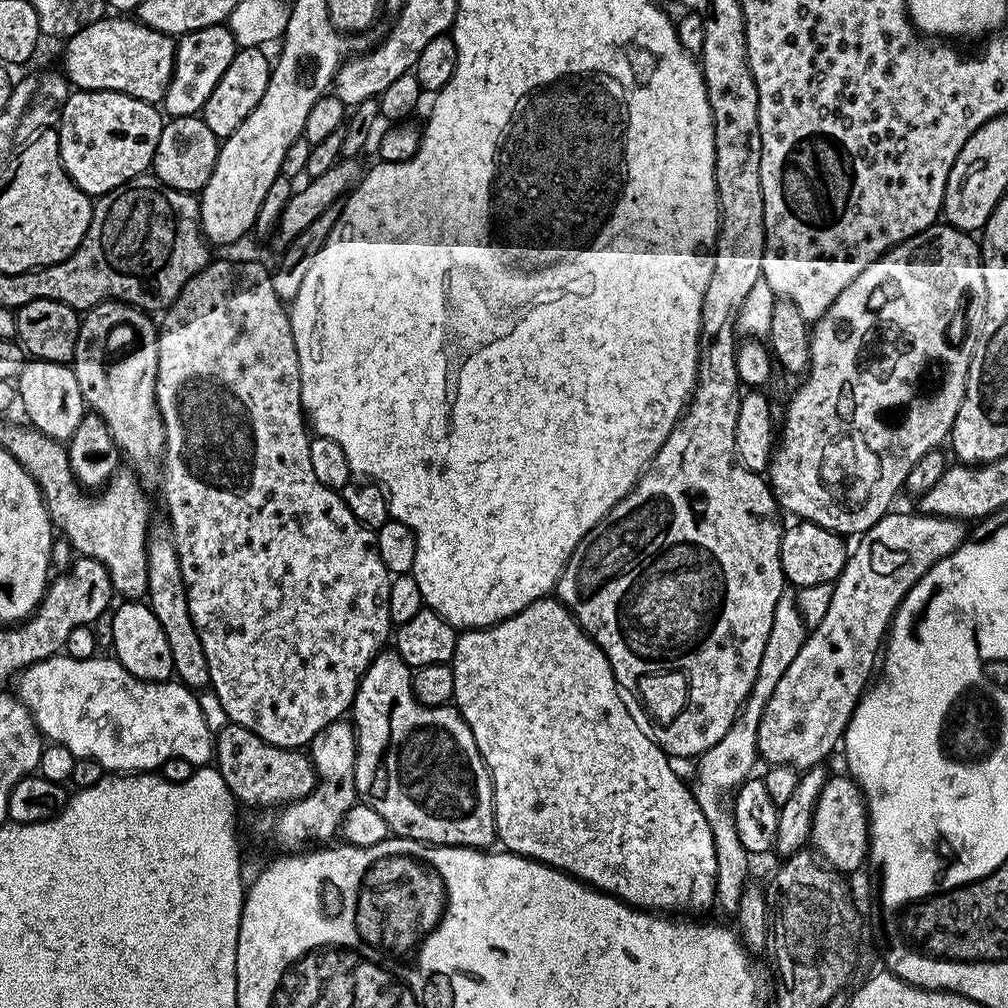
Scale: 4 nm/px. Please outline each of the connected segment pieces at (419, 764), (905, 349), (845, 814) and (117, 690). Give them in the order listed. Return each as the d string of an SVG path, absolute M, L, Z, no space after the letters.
M384 650L372 660L372 665L364 671L360 685L356 687L356 696L352 699L350 720L356 730L356 795L359 803L373 807L385 819L389 833L393 837L401 836L407 840L417 840L423 844L441 844L455 848L491 849L497 843L496 808L492 805L492 775L484 764L482 754L478 750L478 742L474 742L474 734L468 723L460 716L460 709L448 704L430 706L423 704L412 689L413 669L395 651Z
M937 222L917 236L904 240L901 244L879 256L838 298L834 298L834 306L822 314L822 318L811 325L812 341L810 342L810 362L808 371L803 377L800 389L788 400L788 409L784 412L784 429L779 429L778 443L775 445L772 462L766 473L770 487L781 509L793 512L801 521L817 524L831 532L839 532L845 538L855 537L874 522L878 522L893 507L892 499L899 493L906 482L906 474L914 467L914 462L922 458L932 448L940 448L949 439L952 423L958 414L958 406L962 406L962 398L966 390L966 378L970 370L970 358L976 349L980 331L984 325L986 314L986 282L984 281L984 265L980 263L980 245L975 235L959 232L947 222Z
M847 774L829 775L813 810L810 844L821 860L841 874L856 872L869 859L868 806L855 780Z
M57 654L32 664L19 673L20 701L30 710L45 741L61 744L76 758L94 758L112 774L152 772L170 758L186 758L194 766L213 763L214 733L207 728L200 697L179 682L137 680L115 658L79 660Z

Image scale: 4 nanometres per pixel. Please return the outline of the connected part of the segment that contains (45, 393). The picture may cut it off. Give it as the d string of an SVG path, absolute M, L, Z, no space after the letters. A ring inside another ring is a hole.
M32 358L24 363L14 383L19 403L22 408L24 404L24 412L28 415L26 420L31 427L61 442L67 442L78 430L78 424L82 422L86 405L82 386L78 386L75 367Z

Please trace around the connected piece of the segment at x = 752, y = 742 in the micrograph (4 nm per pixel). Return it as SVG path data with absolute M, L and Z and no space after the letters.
M785 590L782 598L778 598L778 606L774 606L774 626L770 626L770 638L766 638L766 650L762 650L762 662L758 662L758 674L754 678L752 693L745 698L730 730L726 730L726 735L714 742L714 746L710 746L710 750L703 752L695 761L696 784L691 785L692 794L702 814L706 814L706 822L710 822L710 834L714 834L714 858L718 862L716 904L724 907L728 914L738 911L744 888L750 883L750 850L742 846L742 838L738 838L738 826L734 826L734 810L729 797L753 775L752 767L758 764L758 726L762 722L766 702L770 702L774 686L778 686L782 674L786 674L790 662L798 658L798 650L802 650L804 645L806 627L795 594L795 591Z

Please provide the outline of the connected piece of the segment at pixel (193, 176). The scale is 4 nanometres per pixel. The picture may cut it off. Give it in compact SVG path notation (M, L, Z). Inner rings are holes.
M199 115L165 119L158 146L154 150L151 175L179 192L199 194L203 192L206 182L210 182L210 174L214 174L214 162L220 153L220 146L221 141L214 130L210 130L210 126L206 126Z

